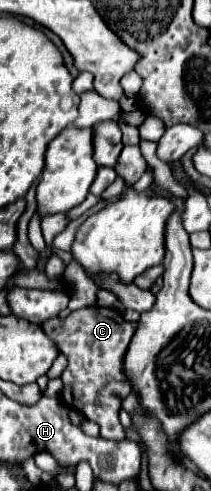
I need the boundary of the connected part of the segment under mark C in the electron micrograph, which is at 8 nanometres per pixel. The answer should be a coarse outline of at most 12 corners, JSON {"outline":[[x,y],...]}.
{"outline":[[87,306],[41,326],[69,360],[65,404],[123,440],[137,324]]}

